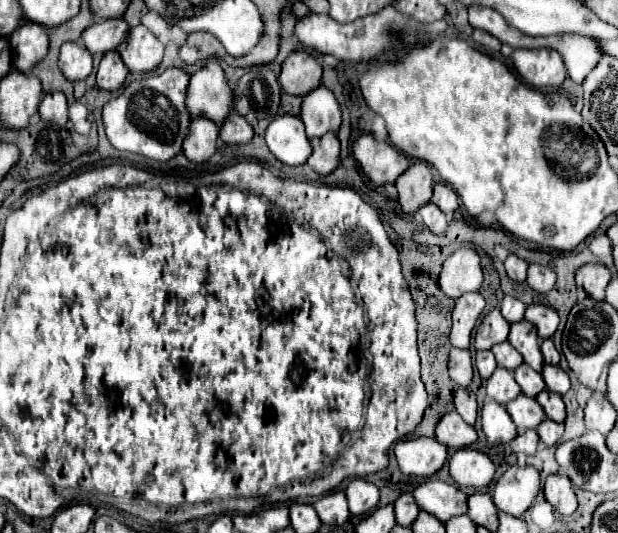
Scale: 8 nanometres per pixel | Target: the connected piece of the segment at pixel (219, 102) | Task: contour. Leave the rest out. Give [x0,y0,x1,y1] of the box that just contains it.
[186,61,232,125]

